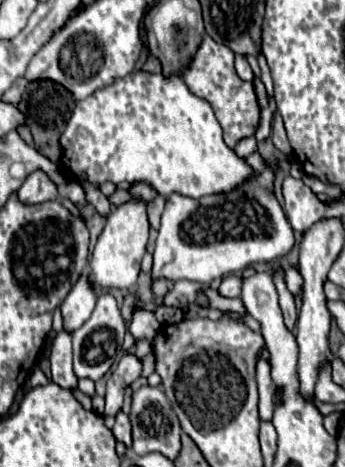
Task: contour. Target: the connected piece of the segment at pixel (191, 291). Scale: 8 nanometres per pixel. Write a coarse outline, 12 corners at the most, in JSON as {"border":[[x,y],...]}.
{"border":[[178,281],[164,297],[164,305],[196,303],[206,307],[206,297],[200,295],[204,285]]}

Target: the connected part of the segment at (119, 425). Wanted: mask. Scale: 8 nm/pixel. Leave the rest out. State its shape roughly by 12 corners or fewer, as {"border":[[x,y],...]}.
{"border":[[124,412],[116,415],[112,429],[116,441],[132,447],[131,423]]}

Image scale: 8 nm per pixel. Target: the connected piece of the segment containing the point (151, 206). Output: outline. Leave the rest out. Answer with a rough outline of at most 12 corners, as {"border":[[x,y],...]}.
{"border":[[158,195],[148,203],[148,219],[154,229],[160,227],[160,215],[166,199]]}

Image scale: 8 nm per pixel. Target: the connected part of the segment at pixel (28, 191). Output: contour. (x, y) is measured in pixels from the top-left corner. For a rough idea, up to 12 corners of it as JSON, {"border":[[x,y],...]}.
{"border":[[38,169],[18,189],[22,203],[56,199],[50,177]]}

